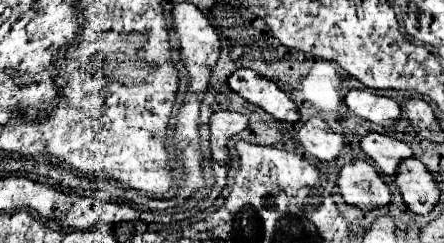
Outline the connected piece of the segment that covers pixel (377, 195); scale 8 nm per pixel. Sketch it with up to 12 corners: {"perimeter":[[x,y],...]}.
{"perimeter":[[368,162],[340,170],[346,204],[374,210],[392,202],[386,180]]}

